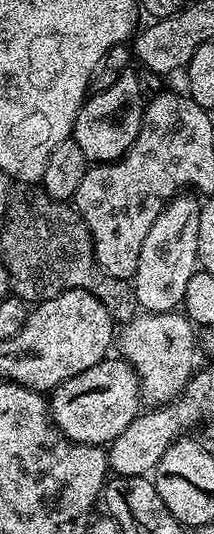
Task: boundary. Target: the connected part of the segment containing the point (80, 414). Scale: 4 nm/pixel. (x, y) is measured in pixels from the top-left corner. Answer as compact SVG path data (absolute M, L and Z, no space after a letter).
M109 356L94 364L94 368L78 372L78 376L61 382L50 394L53 424L70 440L91 446L107 447L130 428L141 410L140 377L120 356Z

